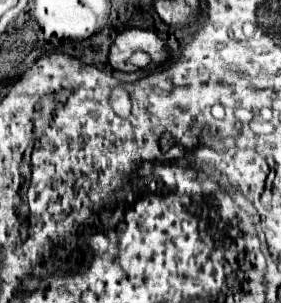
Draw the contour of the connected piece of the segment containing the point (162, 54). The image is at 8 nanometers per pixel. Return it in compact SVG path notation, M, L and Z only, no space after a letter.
M127 28L119 32L117 38L111 42L109 64L121 72L135 72L137 66L131 64L131 54L137 50L149 54L153 64L159 64L167 58L165 44L153 32L139 30L139 28Z

